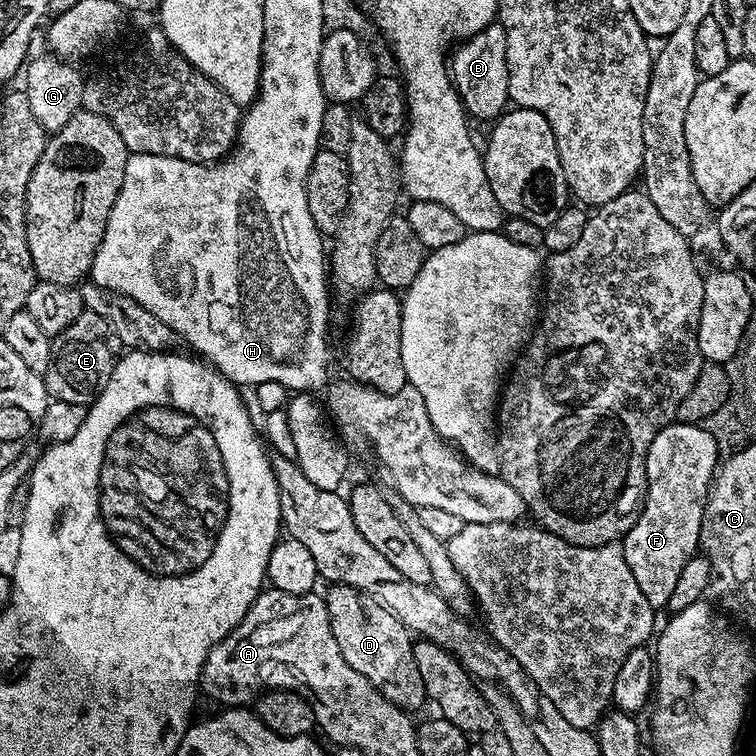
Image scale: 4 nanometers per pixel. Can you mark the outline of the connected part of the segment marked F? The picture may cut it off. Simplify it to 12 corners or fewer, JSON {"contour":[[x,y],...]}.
{"contour":[[700,424],[660,429],[624,557],[653,610],[697,555],[718,468]]}

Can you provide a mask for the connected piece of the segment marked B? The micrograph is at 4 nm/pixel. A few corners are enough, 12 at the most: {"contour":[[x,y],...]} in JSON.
{"contour":[[493,22],[451,53],[473,121],[510,104],[506,30]]}

